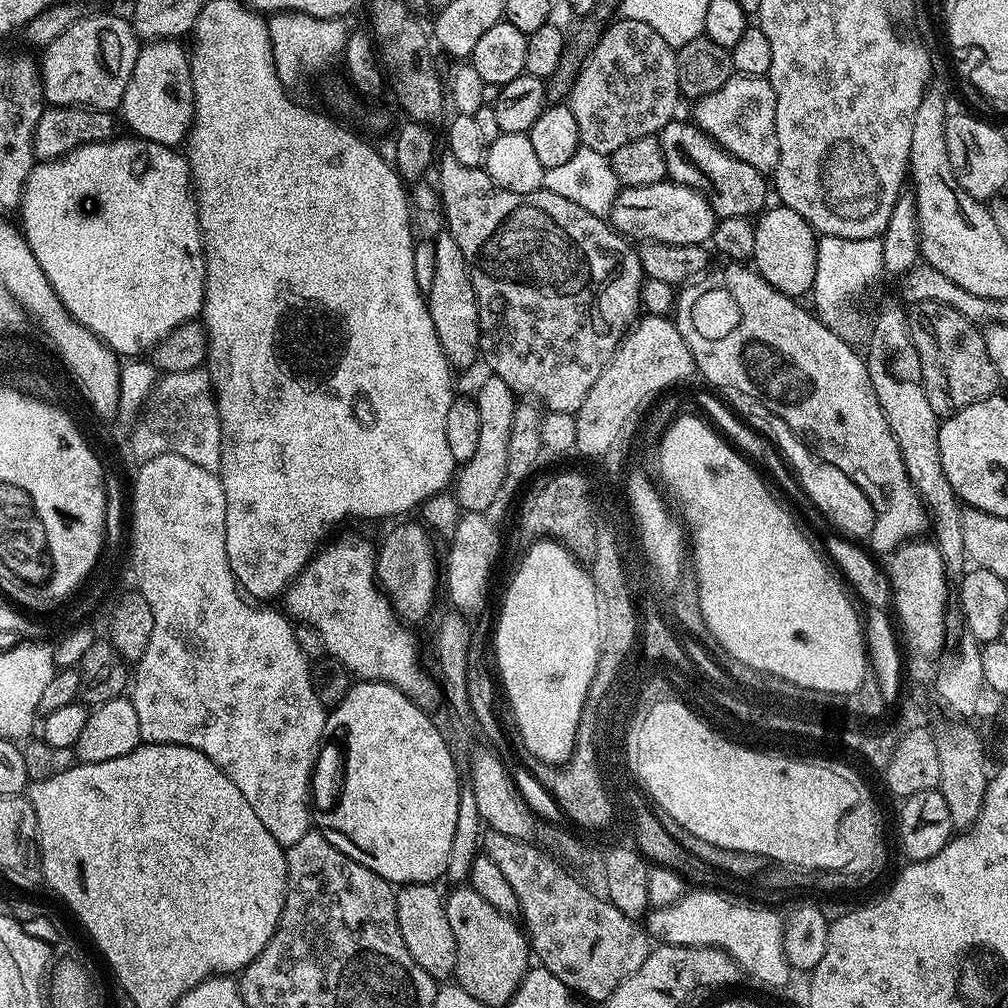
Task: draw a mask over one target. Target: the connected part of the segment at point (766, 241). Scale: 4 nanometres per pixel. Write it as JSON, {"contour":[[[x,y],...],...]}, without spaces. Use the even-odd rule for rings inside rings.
{"contour":[[[783,206],[765,207],[754,220],[754,250],[751,259],[760,277],[770,286],[790,297],[811,293],[816,269],[816,242],[818,233],[809,226],[806,218]]]}

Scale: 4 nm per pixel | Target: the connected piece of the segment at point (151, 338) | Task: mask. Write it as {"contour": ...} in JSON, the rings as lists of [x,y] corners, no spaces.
{"contour":[[[124,134],[119,138],[103,140],[97,144],[83,144],[80,148],[66,153],[59,160],[46,160],[37,163],[24,187],[21,200],[22,231],[28,241],[38,266],[46,274],[50,286],[66,306],[66,310],[79,324],[86,326],[99,340],[103,340],[117,356],[121,358],[140,358],[151,353],[160,341],[165,340],[174,329],[183,324],[193,323],[204,310],[204,283],[206,266],[204,265],[204,235],[200,233],[200,219],[196,213],[194,189],[191,185],[192,173],[188,170],[187,159],[180,156],[175,147],[141,140],[135,134]]]}

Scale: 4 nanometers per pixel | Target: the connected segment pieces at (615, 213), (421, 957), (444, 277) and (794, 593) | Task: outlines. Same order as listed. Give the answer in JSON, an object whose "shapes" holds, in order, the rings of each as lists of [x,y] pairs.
{"shapes":[[[[669,180],[644,187],[623,187],[612,204],[608,218],[612,227],[627,239],[662,241],[668,245],[707,243],[718,221],[716,212],[703,194]]],[[[435,883],[399,885],[395,889],[396,917],[410,958],[414,958],[414,962],[418,962],[418,966],[422,966],[422,970],[426,970],[433,980],[444,982],[455,973],[456,947],[454,930],[450,930],[450,918],[446,918],[444,896],[436,887]]],[[[447,230],[441,231],[441,236],[435,237],[434,243],[434,282],[426,294],[428,313],[449,365],[456,370],[468,368],[480,356],[480,319],[466,254],[462,254],[458,242],[454,242]]],[[[678,415],[659,440],[658,465],[664,471],[664,475],[668,476],[670,490],[680,494],[681,501],[688,508],[688,517],[692,521],[692,529],[696,534],[697,564],[700,565],[700,580],[703,580],[703,605],[705,616],[708,616],[708,623],[715,629],[720,640],[724,641],[724,644],[727,644],[728,648],[736,653],[736,656],[740,656],[740,659],[748,661],[749,664],[767,669],[768,673],[777,673],[779,677],[800,681],[800,684],[812,684],[815,688],[824,688],[835,692],[858,690],[870,672],[868,670],[870,652],[866,647],[865,633],[862,631],[861,613],[859,611],[856,613],[857,605],[850,599],[849,593],[842,587],[841,581],[834,575],[833,569],[826,563],[825,557],[821,553],[821,557],[816,553],[815,546],[804,537],[803,530],[792,521],[791,514],[772,497],[772,492],[764,485],[763,478],[751,468],[753,465],[711,423],[705,423],[703,424],[696,416]]]]}

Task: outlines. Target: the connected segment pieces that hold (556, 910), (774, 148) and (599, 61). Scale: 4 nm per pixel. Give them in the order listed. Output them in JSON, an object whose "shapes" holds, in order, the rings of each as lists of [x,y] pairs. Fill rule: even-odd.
{"shapes":[[[[491,830],[483,833],[482,852],[498,865],[514,894],[518,894],[522,924],[535,959],[537,956],[543,968],[573,993],[588,1002],[607,1001],[622,981],[646,962],[650,951],[647,931],[622,914],[611,900],[583,888],[567,867],[560,866],[559,859],[551,860],[552,856],[535,843],[506,838],[506,834]]],[[[733,74],[721,89],[697,99],[691,106],[697,128],[742,162],[750,162],[754,170],[775,173],[778,166],[778,130],[776,129],[776,99],[768,79],[762,76]]],[[[627,18],[618,20],[609,23],[600,33],[600,39],[591,45],[589,52],[592,53],[584,65],[579,65],[571,93],[566,100],[568,109],[574,114],[574,122],[578,122],[581,145],[605,154],[618,150],[618,146],[626,146],[626,142],[634,142],[634,138],[659,134],[677,115],[676,107],[682,103],[676,49],[668,45],[666,38],[662,38],[658,30],[646,26],[646,22]]]]}

